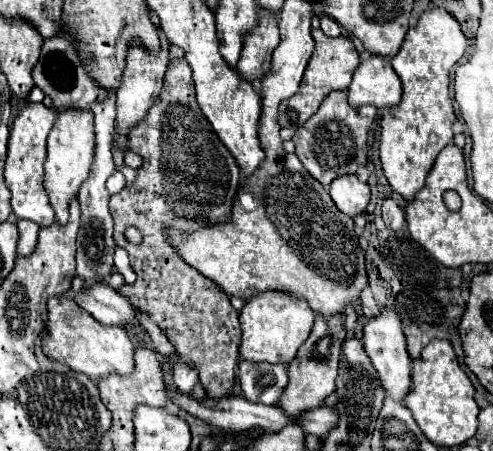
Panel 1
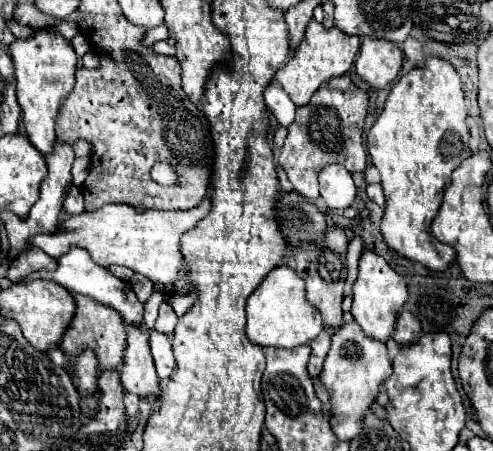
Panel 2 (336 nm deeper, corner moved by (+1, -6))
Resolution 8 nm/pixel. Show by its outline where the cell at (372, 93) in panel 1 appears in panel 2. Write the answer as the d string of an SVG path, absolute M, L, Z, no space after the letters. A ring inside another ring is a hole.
M361 39L359 57L355 61L357 75L373 89L383 89L397 79L403 67L403 51L397 43L381 39Z

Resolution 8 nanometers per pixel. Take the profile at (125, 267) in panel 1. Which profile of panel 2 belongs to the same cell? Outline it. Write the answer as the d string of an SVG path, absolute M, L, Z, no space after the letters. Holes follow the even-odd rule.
M151 331L149 333L149 345L151 345L151 353L153 353L153 361L155 361L159 379L169 379L175 371L175 357L173 357L169 337L163 333Z

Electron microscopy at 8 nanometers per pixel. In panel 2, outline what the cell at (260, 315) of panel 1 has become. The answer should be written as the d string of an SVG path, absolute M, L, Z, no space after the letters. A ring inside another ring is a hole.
M289 265L275 267L247 299L247 337L259 347L293 349L311 343L321 331L321 315L305 299L305 281Z

